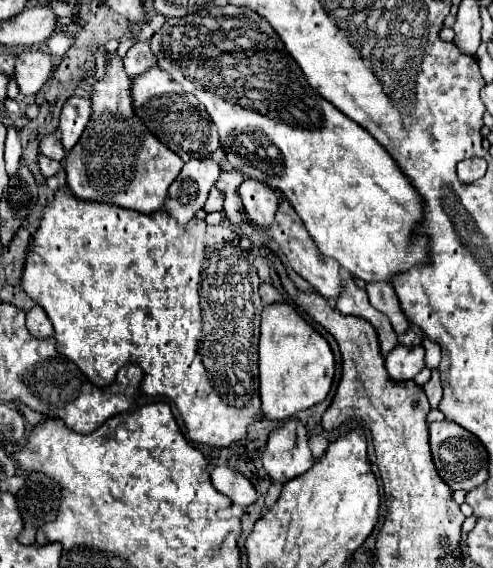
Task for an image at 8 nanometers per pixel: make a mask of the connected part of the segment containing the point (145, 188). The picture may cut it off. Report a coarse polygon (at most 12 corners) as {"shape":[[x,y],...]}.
{"shape":[[111,54],[65,160],[83,202],[161,210],[183,160],[149,136]]}

